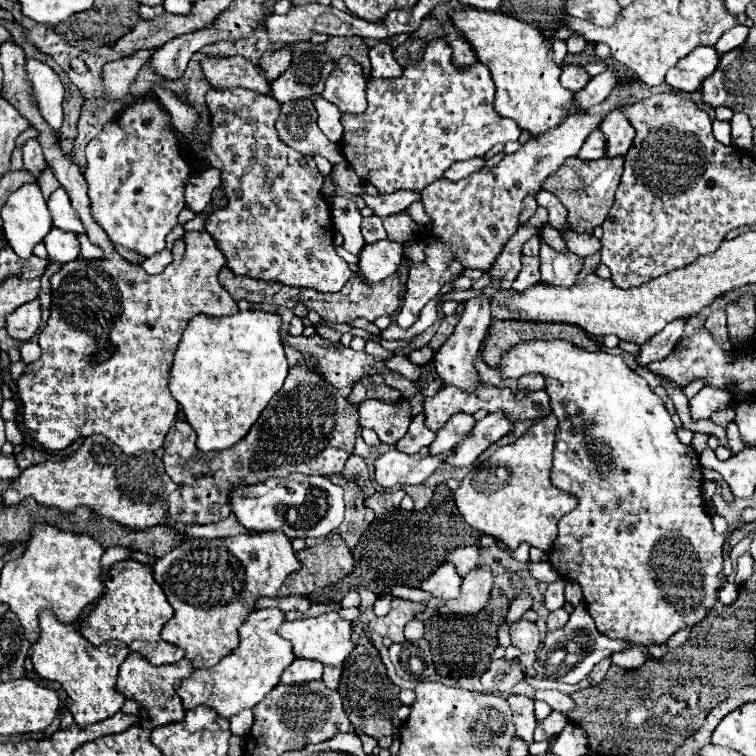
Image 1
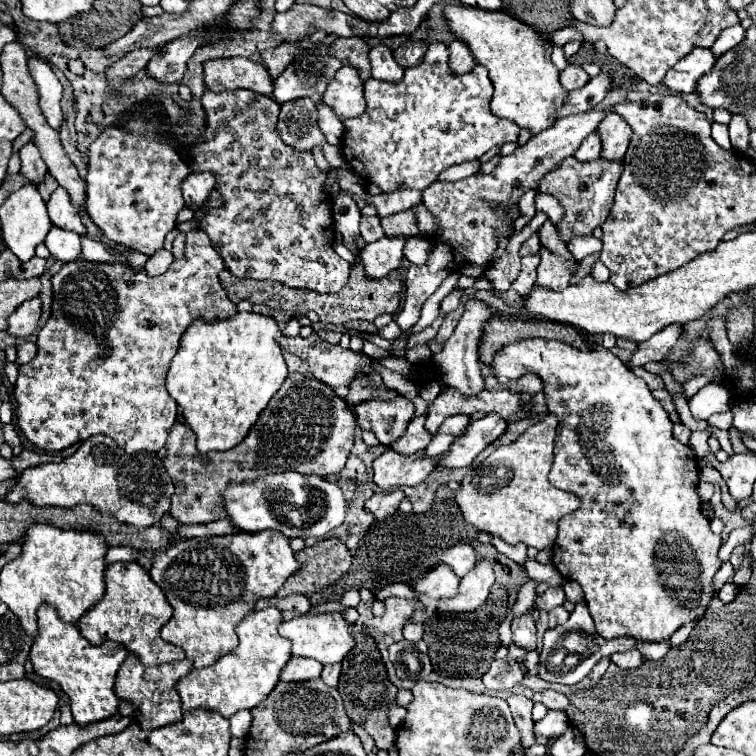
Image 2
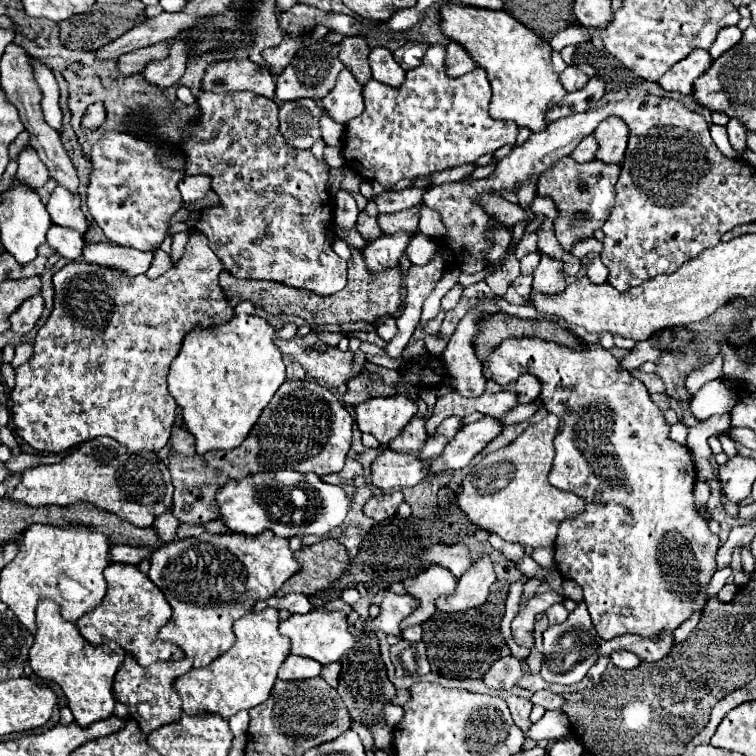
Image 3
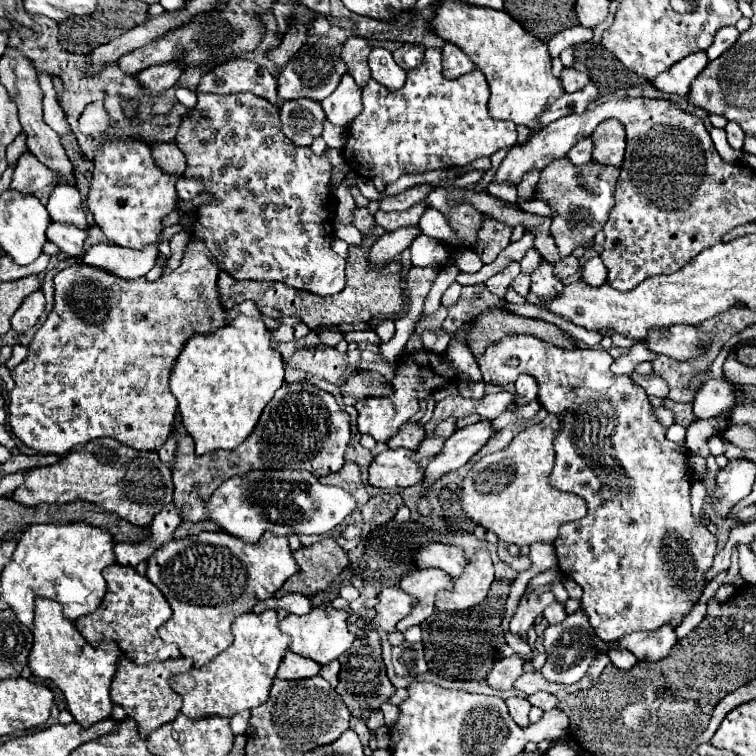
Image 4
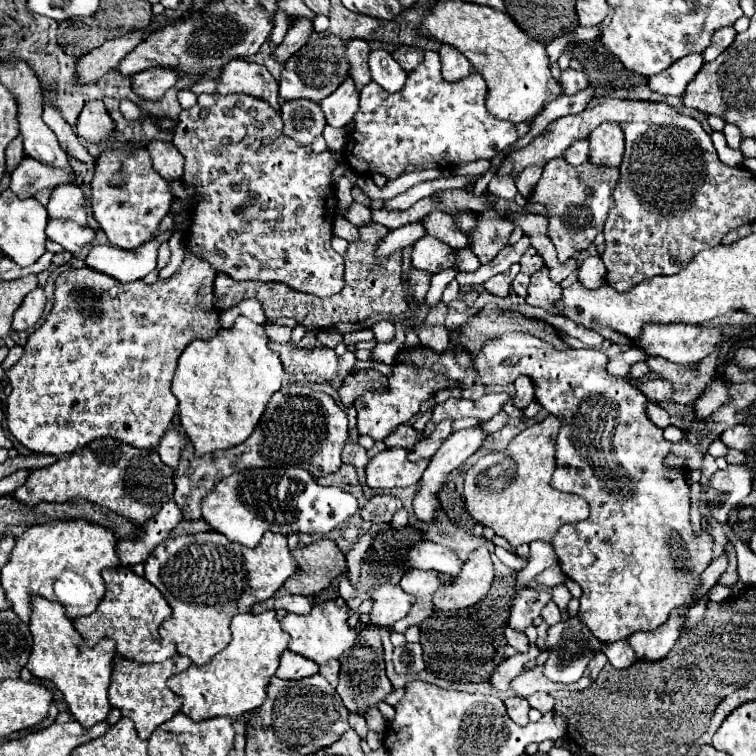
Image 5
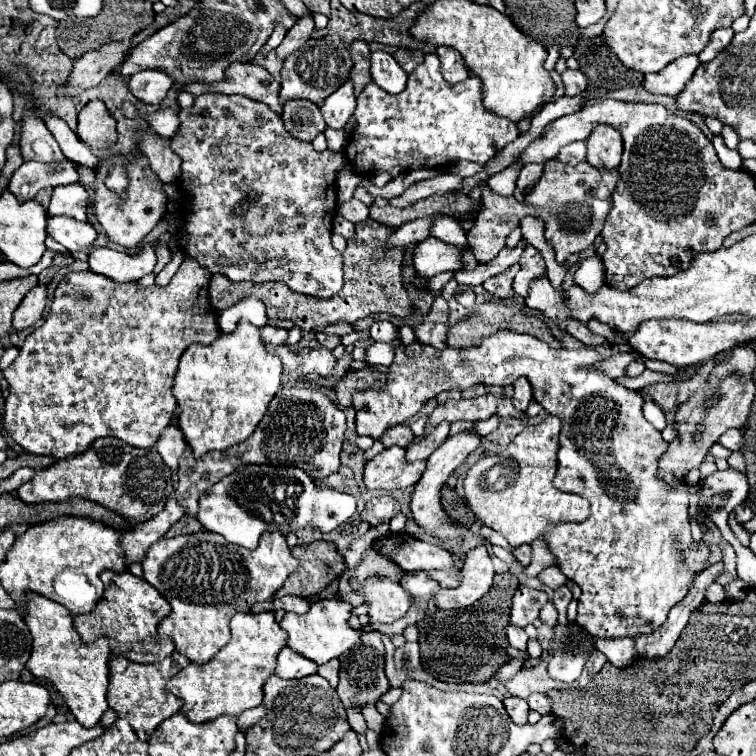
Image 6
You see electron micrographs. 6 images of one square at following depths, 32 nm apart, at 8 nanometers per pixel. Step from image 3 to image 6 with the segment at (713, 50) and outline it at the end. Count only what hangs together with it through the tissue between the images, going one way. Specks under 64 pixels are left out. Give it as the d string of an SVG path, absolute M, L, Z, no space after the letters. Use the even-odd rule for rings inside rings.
M720 28L720 30L714 30L712 36L710 36L710 42L708 46L700 52L700 62L710 62L718 52L722 52L730 40L734 36L734 30L732 28Z

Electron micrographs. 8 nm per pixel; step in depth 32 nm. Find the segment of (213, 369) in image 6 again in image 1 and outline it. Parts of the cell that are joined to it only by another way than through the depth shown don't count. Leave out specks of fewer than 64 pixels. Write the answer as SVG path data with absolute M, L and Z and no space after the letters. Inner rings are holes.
M244 310L222 318L208 318L200 314L190 320L172 362L168 388L174 400L182 406L186 422L194 428L200 452L226 450L240 442L258 420L260 412L268 406L274 392L282 388L288 376L288 362L280 342L280 324L280 316L262 310Z

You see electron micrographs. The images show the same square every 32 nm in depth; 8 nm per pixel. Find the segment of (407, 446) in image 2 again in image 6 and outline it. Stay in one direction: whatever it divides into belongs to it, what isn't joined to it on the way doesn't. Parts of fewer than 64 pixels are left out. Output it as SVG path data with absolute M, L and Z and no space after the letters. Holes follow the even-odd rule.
M396 424L396 426L388 428L388 432L384 432L384 436L380 438L380 442L382 442L386 448L390 448L390 446L402 446L402 448L406 448L412 440L414 440L414 434L412 434L412 430L410 430L408 426L404 426L404 424Z

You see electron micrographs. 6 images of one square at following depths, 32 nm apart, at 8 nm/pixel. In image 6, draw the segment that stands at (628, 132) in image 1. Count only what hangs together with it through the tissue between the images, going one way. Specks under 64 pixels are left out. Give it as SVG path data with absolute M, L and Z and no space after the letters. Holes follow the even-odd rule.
M600 124L586 140L586 162L594 168L618 168L622 156L622 136L616 128Z

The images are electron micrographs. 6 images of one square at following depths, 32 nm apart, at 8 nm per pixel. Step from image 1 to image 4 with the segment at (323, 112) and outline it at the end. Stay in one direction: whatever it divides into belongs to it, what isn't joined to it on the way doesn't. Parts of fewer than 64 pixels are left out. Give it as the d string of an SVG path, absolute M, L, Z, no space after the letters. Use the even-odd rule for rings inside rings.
M326 120L326 122L324 122L322 138L326 140L328 148L342 150L344 144L348 142L348 132L346 132L346 128L342 128L342 126L334 126L334 124L328 124L328 120Z

